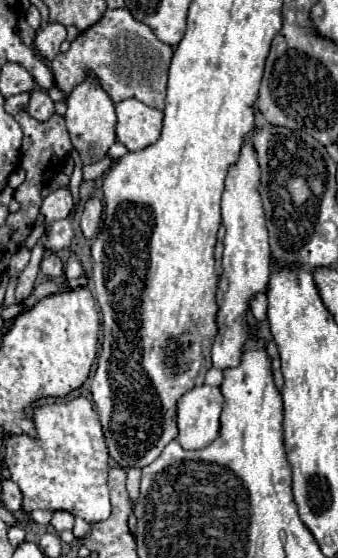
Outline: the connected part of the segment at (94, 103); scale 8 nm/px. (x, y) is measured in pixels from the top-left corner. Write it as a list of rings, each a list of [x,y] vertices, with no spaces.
[[[87,70],[83,82],[79,82],[67,96],[67,114],[65,124],[71,136],[71,144],[77,148],[81,160],[101,160],[107,156],[107,150],[115,142],[115,104],[111,96],[101,88],[99,78]]]

